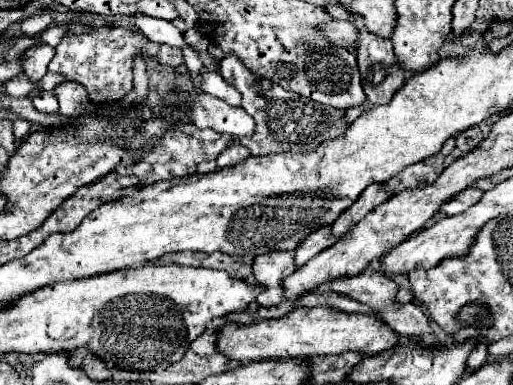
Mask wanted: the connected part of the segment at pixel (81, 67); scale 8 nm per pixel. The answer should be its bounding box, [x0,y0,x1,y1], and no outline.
[48,19,184,103]

